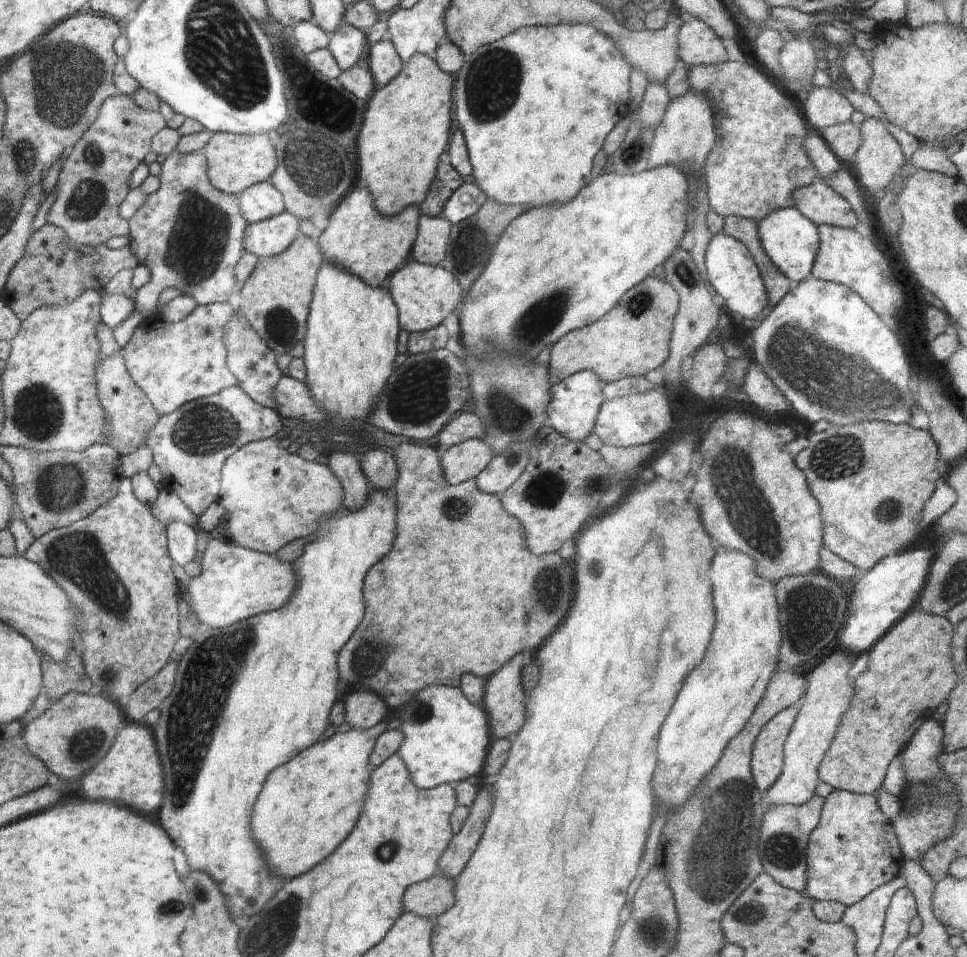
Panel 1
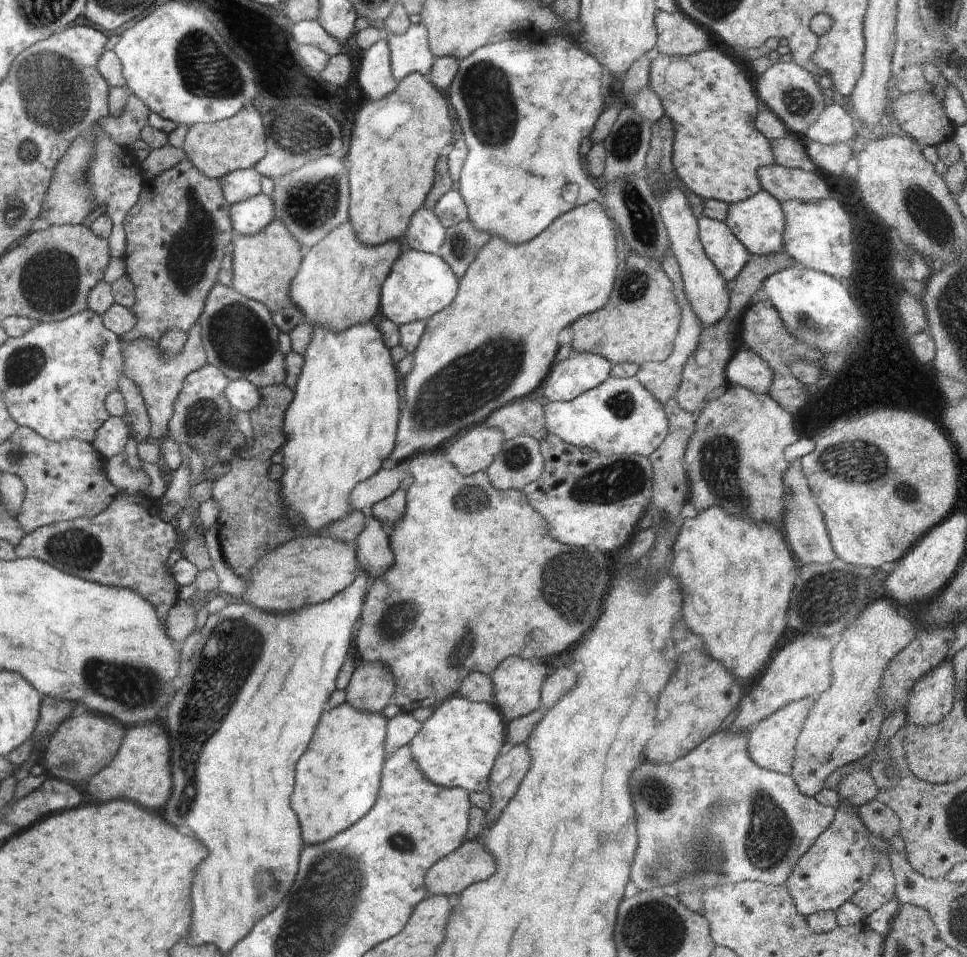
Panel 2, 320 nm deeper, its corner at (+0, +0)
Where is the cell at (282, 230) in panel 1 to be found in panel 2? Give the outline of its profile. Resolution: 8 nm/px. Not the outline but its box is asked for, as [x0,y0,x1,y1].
[229,192,276,235]

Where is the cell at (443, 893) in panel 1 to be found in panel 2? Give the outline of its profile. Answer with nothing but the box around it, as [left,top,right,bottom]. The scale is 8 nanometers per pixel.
[425,838,496,896]

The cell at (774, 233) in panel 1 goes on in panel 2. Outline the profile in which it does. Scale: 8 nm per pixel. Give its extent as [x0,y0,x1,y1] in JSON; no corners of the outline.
[725,189,785,255]

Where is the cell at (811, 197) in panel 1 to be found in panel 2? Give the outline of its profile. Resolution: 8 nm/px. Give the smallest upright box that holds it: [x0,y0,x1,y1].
[757,163,829,203]

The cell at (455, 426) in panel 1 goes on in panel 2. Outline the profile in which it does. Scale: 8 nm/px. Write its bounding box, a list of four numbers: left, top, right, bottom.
[486,399,550,442]

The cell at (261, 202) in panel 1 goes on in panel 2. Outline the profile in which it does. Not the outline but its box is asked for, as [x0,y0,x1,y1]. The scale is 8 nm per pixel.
[220,169,260,205]

